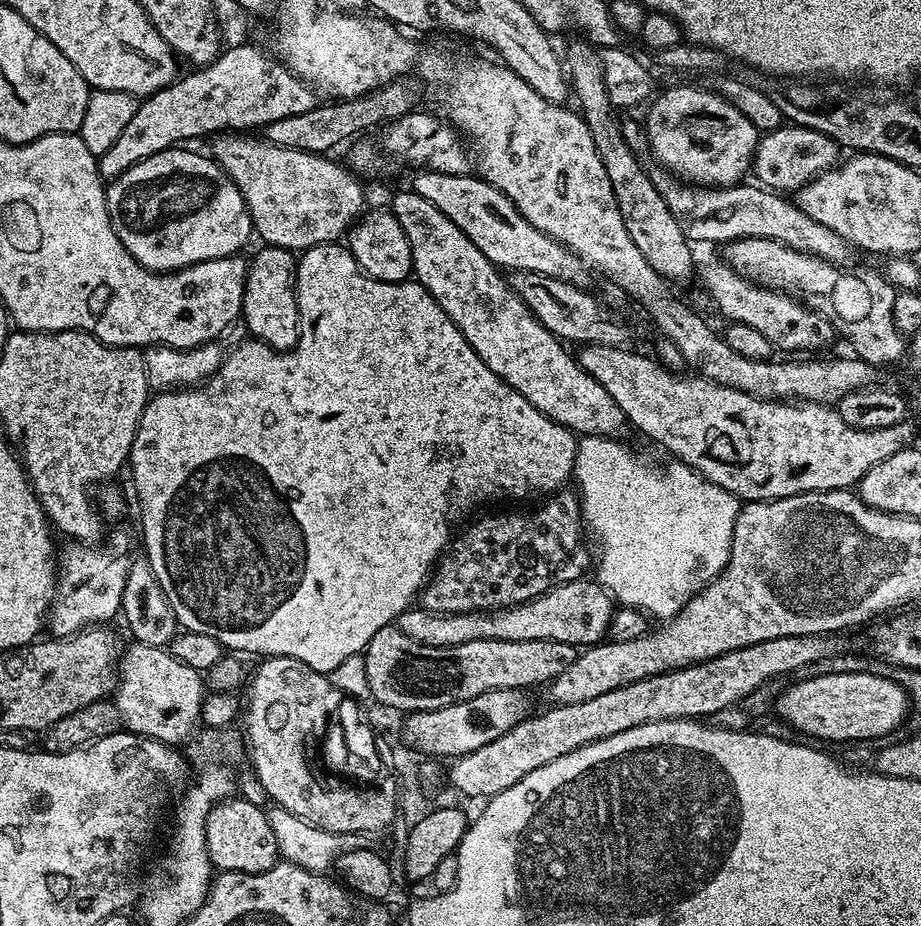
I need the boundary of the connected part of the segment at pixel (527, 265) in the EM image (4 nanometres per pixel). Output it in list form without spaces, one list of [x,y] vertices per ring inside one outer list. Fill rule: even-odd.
[[[427,170],[417,171],[415,175],[410,184],[411,191],[426,198],[442,214],[446,214],[500,270],[546,274],[550,278],[569,282],[580,282],[586,273],[584,261],[578,259],[565,244],[559,244],[554,238],[542,234],[538,226],[530,226],[514,202],[510,202],[502,190],[480,179],[479,175],[459,176]]]

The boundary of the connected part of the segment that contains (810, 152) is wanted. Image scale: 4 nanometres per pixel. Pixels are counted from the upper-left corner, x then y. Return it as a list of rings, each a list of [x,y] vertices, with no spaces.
[[[782,126],[773,132],[763,133],[756,141],[756,155],[752,157],[751,171],[763,187],[781,194],[793,194],[807,189],[817,176],[835,168],[841,159],[841,145],[826,134],[813,128]]]

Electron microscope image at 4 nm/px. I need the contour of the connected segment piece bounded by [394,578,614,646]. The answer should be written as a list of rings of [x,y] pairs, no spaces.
[[[595,579],[571,580],[535,596],[524,604],[498,608],[494,612],[428,612],[413,606],[406,609],[394,622],[406,638],[422,642],[422,646],[458,646],[475,640],[553,640],[577,646],[601,643],[607,637],[608,627],[614,613],[614,601],[604,585]]]

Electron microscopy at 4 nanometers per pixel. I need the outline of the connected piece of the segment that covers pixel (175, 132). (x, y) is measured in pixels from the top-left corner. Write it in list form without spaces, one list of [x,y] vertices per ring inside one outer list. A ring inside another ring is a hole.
[[[247,42],[233,48],[225,47],[216,59],[192,70],[189,76],[181,75],[165,88],[159,88],[152,95],[143,97],[137,103],[136,113],[123,127],[122,134],[115,139],[110,150],[99,157],[101,177],[118,177],[140,160],[188,142],[184,140],[196,140],[199,136],[211,137],[213,134],[224,134],[229,130],[248,130],[244,128],[263,130],[270,122],[278,122],[278,118],[290,118],[290,114],[306,114],[306,110],[315,108],[318,96],[312,85],[307,84],[301,76],[296,76],[271,51],[263,52],[253,44]]]

